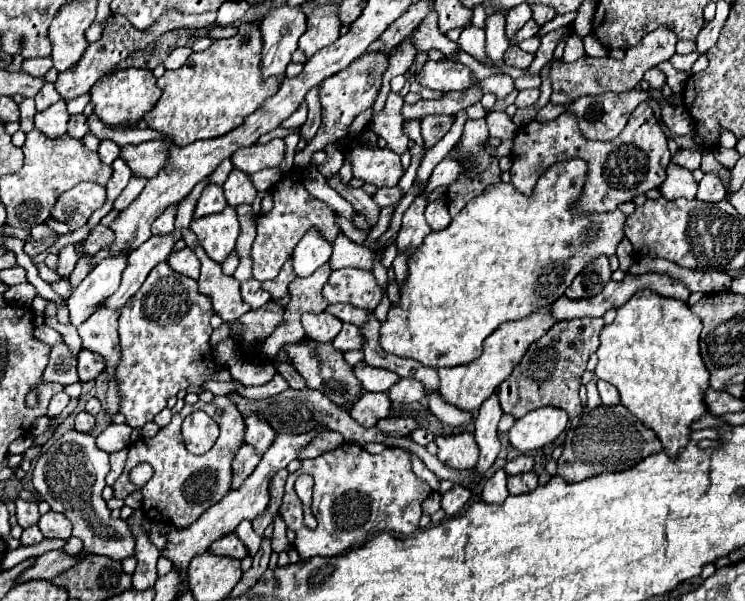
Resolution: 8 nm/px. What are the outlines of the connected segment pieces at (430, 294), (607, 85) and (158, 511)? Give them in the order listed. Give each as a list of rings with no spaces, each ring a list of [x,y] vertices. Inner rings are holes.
[[[570,158],[566,162],[556,162],[552,164],[536,182],[534,190],[530,196],[518,192],[514,188],[514,184],[506,184],[506,182],[498,182],[498,184],[490,184],[480,196],[476,196],[474,200],[470,200],[454,218],[452,224],[448,224],[444,230],[440,232],[430,232],[424,238],[424,244],[414,252],[414,256],[408,262],[408,282],[402,286],[402,296],[400,302],[396,306],[390,308],[388,312],[388,320],[382,324],[380,328],[380,344],[386,352],[402,356],[402,358],[412,358],[422,362],[424,366],[430,368],[440,368],[440,366],[460,366],[466,362],[472,362],[474,358],[480,356],[482,352],[482,342],[486,336],[490,336],[502,322],[510,322],[510,320],[522,320],[528,318],[532,312],[540,310],[540,308],[548,308],[554,300],[558,300],[560,296],[564,296],[566,288],[572,284],[572,280],[594,260],[598,260],[600,256],[612,256],[616,254],[616,246],[620,244],[620,240],[624,238],[624,224],[626,224],[626,216],[620,210],[614,212],[576,212],[576,206],[580,202],[580,196],[584,192],[584,182],[586,182],[586,174],[588,174],[588,164],[582,158]]]
[[[658,28],[650,32],[648,36],[642,38],[640,44],[628,50],[624,60],[614,60],[610,56],[606,58],[590,58],[582,56],[576,62],[562,62],[562,60],[552,60],[550,62],[550,82],[552,82],[552,104],[570,104],[576,98],[582,96],[598,96],[604,92],[626,92],[634,90],[636,84],[644,78],[644,72],[654,68],[660,62],[666,62],[672,58],[676,46],[676,36],[670,32],[670,28]]]
[[[214,396],[214,400],[208,404],[206,402],[186,404],[178,414],[172,416],[172,422],[168,426],[160,428],[160,432],[154,438],[140,438],[130,446],[126,468],[120,474],[120,478],[114,482],[116,498],[126,498],[128,494],[132,494],[136,490],[136,486],[128,480],[128,474],[136,464],[148,462],[154,468],[154,476],[150,478],[150,482],[144,488],[140,488],[140,492],[144,496],[144,502],[142,502],[144,516],[152,522],[166,522],[166,524],[174,524],[178,528],[186,528],[186,524],[192,524],[194,520],[198,520],[198,516],[202,512],[206,512],[206,508],[218,504],[222,500],[222,496],[226,496],[230,492],[232,460],[234,460],[238,448],[242,448],[242,444],[244,444],[244,434],[246,434],[246,422],[236,412],[234,404],[230,404],[230,400],[226,400],[226,396]],[[194,410],[204,410],[220,426],[218,442],[214,444],[214,448],[210,452],[206,452],[202,456],[194,456],[186,450],[182,432],[180,432],[182,420]]]

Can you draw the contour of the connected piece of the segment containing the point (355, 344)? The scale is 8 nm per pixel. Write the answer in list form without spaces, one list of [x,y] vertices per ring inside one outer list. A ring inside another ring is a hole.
[[[344,324],[340,334],[334,338],[334,348],[340,352],[348,352],[348,350],[362,350],[362,334],[360,328],[354,324]]]

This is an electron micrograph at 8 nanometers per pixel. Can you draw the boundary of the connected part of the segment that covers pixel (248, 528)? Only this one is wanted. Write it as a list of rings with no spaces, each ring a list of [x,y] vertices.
[[[240,522],[238,528],[234,530],[234,536],[238,536],[248,548],[250,548],[250,554],[254,556],[254,552],[258,552],[258,546],[260,546],[260,536],[254,532],[252,524],[250,522]]]

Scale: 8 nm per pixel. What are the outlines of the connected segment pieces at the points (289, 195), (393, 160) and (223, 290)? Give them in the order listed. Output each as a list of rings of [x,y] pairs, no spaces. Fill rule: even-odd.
[[[294,172],[292,176],[284,176],[272,190],[274,190],[274,208],[266,216],[256,220],[258,234],[250,250],[252,272],[254,278],[260,282],[278,276],[278,270],[290,258],[292,250],[296,248],[296,242],[306,234],[306,228],[316,226],[330,242],[334,242],[336,234],[340,232],[338,224],[334,222],[334,210],[306,192],[300,172]]]
[[[358,138],[352,140],[346,160],[354,166],[354,178],[374,184],[378,188],[396,186],[402,178],[404,170],[400,164],[400,156],[390,148],[368,148],[362,146]]]
[[[192,230],[184,232],[184,240],[186,240],[188,248],[192,248],[196,252],[196,256],[202,264],[200,280],[198,280],[200,292],[212,298],[212,306],[224,322],[238,320],[238,316],[242,316],[244,312],[250,310],[250,306],[240,296],[240,282],[234,276],[226,276],[222,272],[222,266],[206,256],[204,248],[198,244]]]

